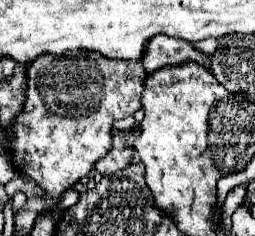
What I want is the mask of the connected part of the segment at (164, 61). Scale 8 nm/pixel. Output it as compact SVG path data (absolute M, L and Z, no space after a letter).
M155 35L149 41L143 55L143 67L147 69L147 73L181 63L199 63L211 71L211 55L201 53L193 47L193 43L185 43L183 39L169 39L167 35Z

